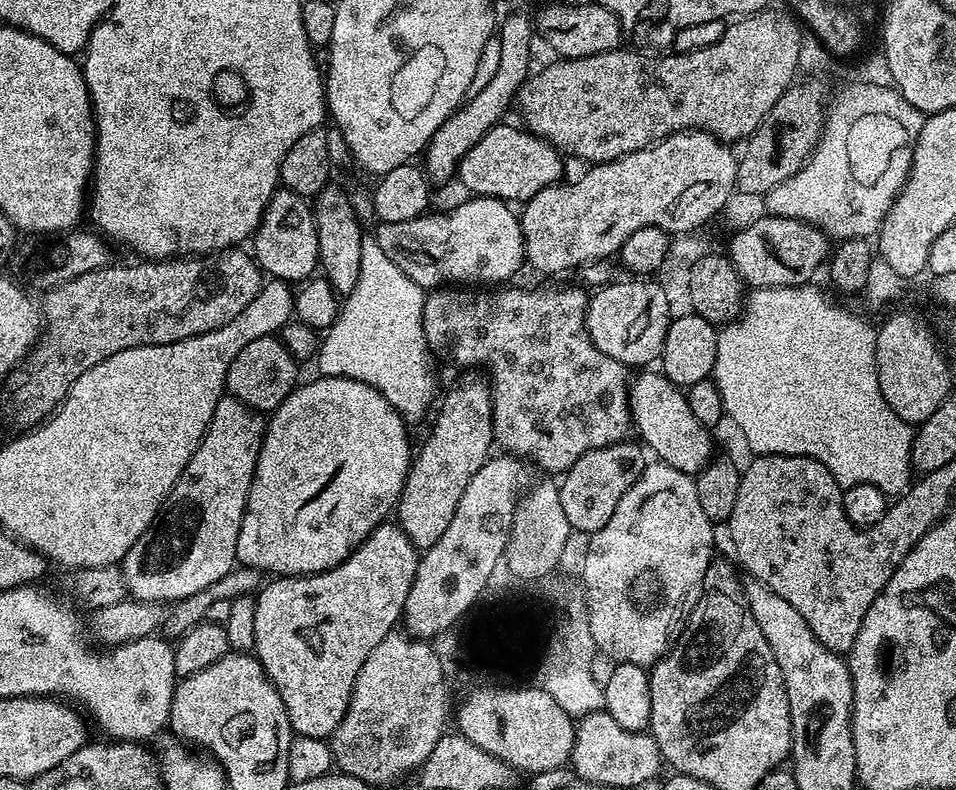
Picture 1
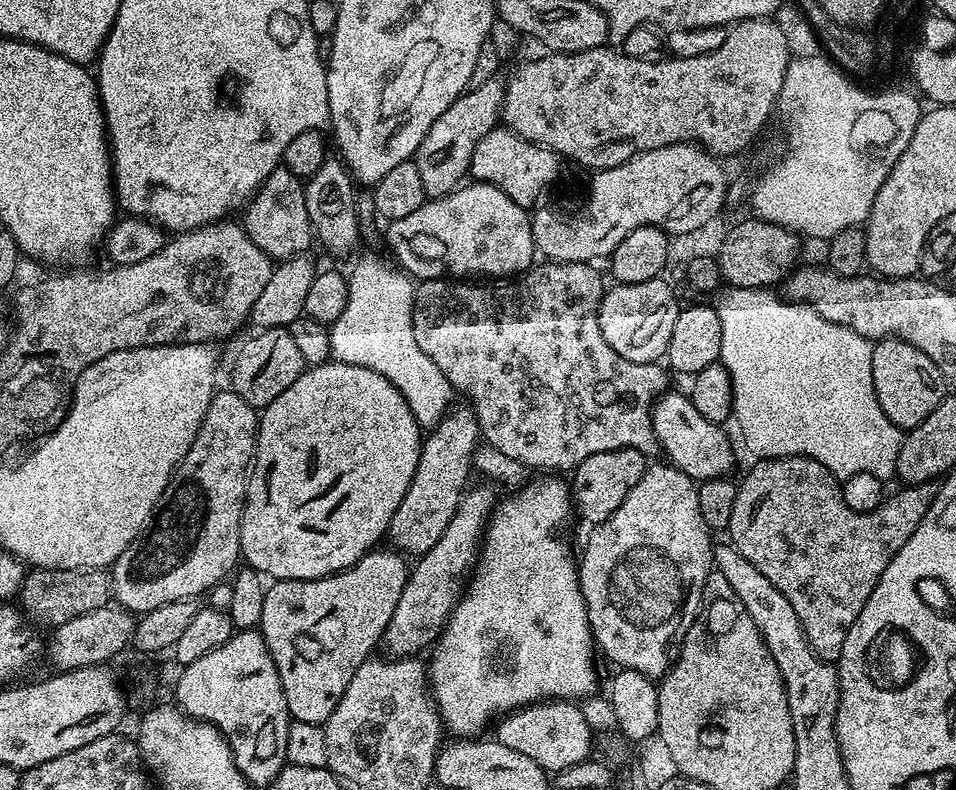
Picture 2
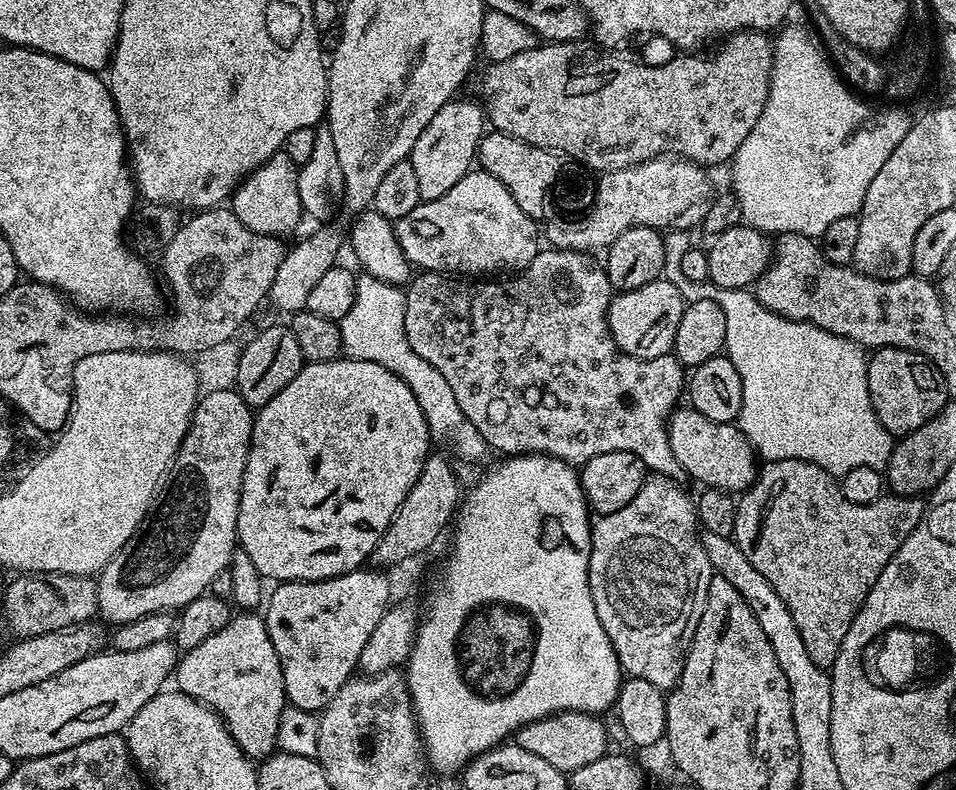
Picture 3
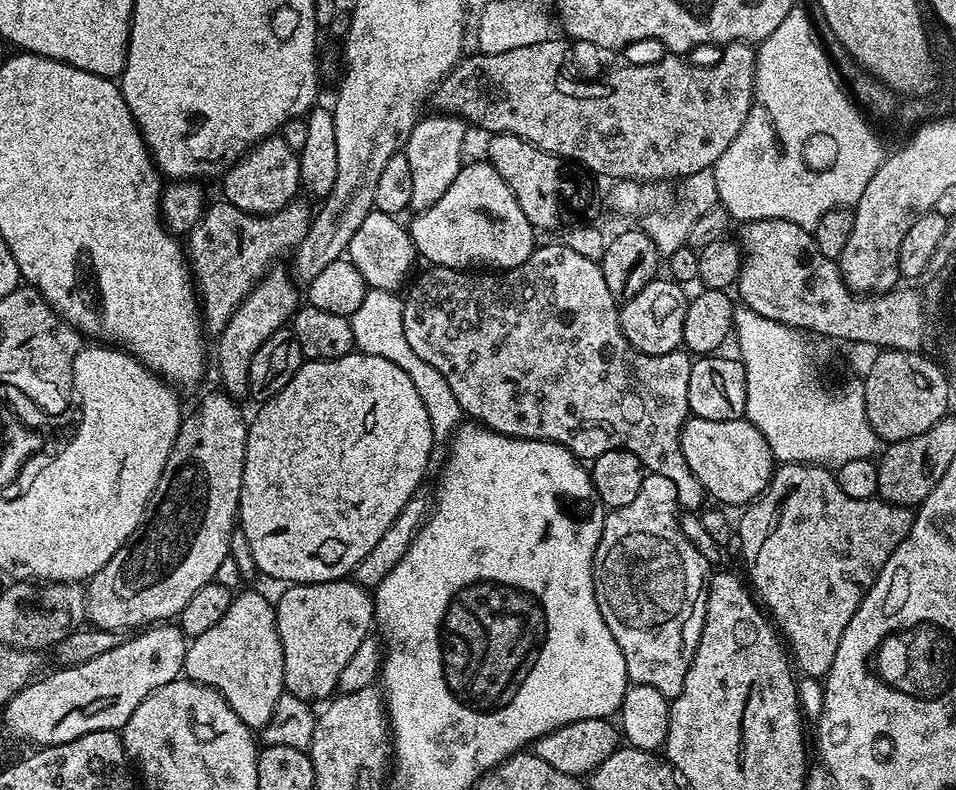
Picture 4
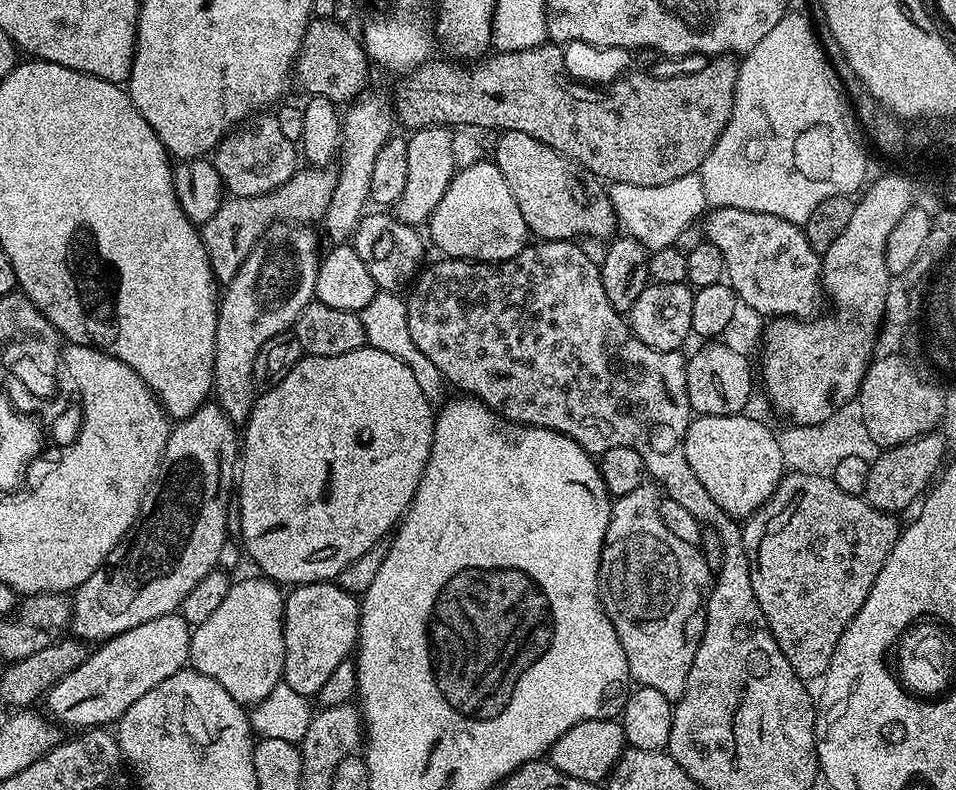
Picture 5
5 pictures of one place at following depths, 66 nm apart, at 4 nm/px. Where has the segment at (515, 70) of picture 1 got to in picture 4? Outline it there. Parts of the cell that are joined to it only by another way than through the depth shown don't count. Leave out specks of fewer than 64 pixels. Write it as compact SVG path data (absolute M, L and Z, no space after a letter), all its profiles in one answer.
M447 114L431 115L425 115L416 121L414 130L402 149L404 157L410 162L412 188L410 205L417 213L426 211L442 198L442 194L450 188L450 184L454 182L454 178L457 178L466 160L464 157L465 121L458 116Z

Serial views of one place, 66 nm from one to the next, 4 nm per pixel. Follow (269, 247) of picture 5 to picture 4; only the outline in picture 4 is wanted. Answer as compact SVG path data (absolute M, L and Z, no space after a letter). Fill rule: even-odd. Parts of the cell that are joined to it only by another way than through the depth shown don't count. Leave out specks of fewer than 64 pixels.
M273 266L264 273L264 277L255 284L250 290L250 294L234 310L230 322L218 334L220 345L216 348L216 360L220 363L220 380L223 391L233 398L248 396L248 367L250 358L280 328L285 327L291 321L298 305L301 303L302 296L296 293L298 284L295 279L281 266ZM289 276L289 277L288 277ZM300 300L300 301L299 301Z

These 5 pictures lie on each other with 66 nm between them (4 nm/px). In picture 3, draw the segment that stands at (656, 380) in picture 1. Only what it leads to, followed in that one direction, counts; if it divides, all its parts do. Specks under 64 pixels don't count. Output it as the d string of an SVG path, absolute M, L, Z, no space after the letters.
M690 406L677 407L667 422L670 450L674 450L678 462L682 462L685 473L701 480L701 485L740 494L756 481L758 457L752 443L735 423L716 424Z

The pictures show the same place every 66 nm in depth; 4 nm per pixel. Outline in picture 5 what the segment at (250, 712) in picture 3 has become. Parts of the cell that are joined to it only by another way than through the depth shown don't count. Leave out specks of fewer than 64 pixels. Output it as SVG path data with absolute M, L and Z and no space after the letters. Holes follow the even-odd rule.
M255 574L249 580L237 579L230 594L206 618L192 628L188 651L191 667L214 678L230 698L251 706L262 702L284 674L284 602L281 585ZM281 592L281 593L280 593Z

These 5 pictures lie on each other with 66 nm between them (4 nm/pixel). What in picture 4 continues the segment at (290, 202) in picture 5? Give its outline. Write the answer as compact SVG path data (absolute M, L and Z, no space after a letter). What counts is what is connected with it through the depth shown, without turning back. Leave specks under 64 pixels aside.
M297 198L281 212L270 216L253 216L227 202L209 203L204 215L186 236L186 259L194 281L202 323L209 333L219 334L250 290L277 263L284 251L302 242L314 215Z

